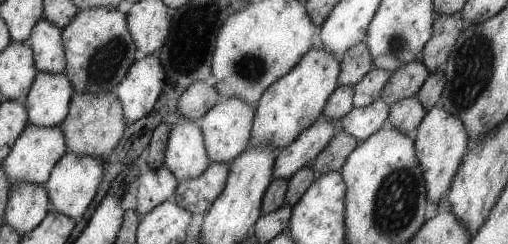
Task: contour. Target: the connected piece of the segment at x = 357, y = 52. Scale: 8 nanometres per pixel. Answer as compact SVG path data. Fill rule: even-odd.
M363 41L345 53L340 72L340 84L353 87L374 69L368 44Z

